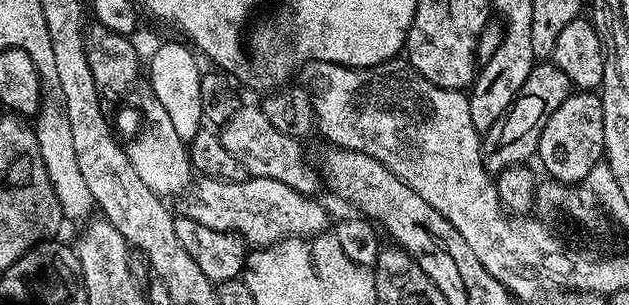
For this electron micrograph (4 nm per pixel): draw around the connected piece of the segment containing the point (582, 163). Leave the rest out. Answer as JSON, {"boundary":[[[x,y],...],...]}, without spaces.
{"boundary":[[[573,92],[545,121],[545,127],[537,141],[536,157],[541,158],[545,170],[554,182],[566,184],[584,183],[589,173],[602,161],[605,152],[603,144],[603,104],[597,92]]]}

